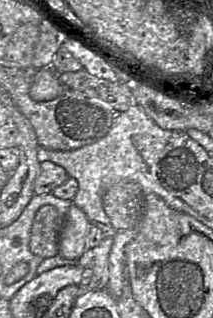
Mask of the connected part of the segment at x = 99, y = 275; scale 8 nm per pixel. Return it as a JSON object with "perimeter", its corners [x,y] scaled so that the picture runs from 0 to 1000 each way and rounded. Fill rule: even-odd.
{"perimeter":[[[493,745],[465,770],[408,783],[362,818],[394,843],[376,912],[502,912],[512,881],[512,799],[531,745]]]}

